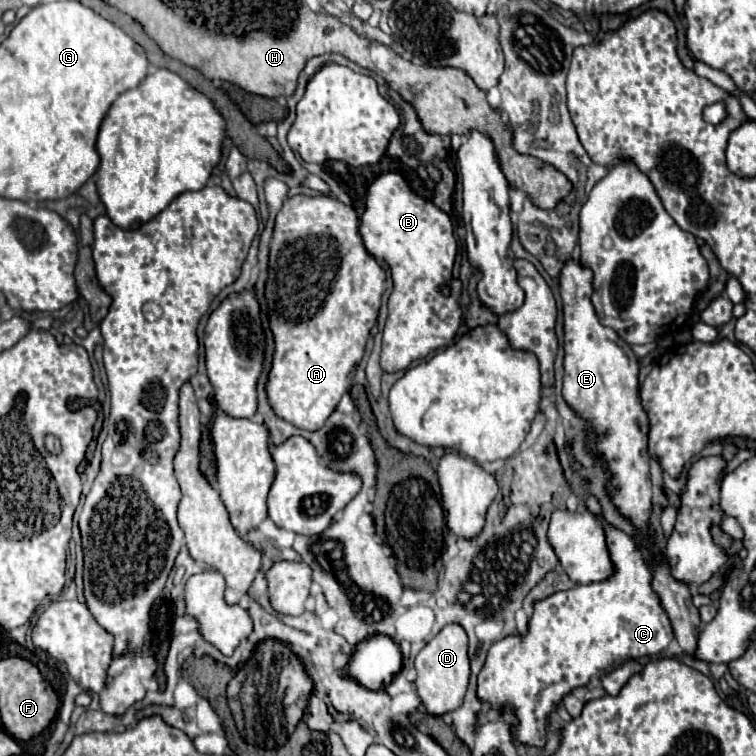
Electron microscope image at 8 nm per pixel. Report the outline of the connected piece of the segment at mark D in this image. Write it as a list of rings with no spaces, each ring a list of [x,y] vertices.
[[[458,623],[446,625],[432,641],[428,641],[424,649],[416,655],[414,665],[418,669],[414,685],[428,713],[444,715],[462,705],[462,697],[466,693],[470,677],[470,659],[468,659],[468,635]]]

